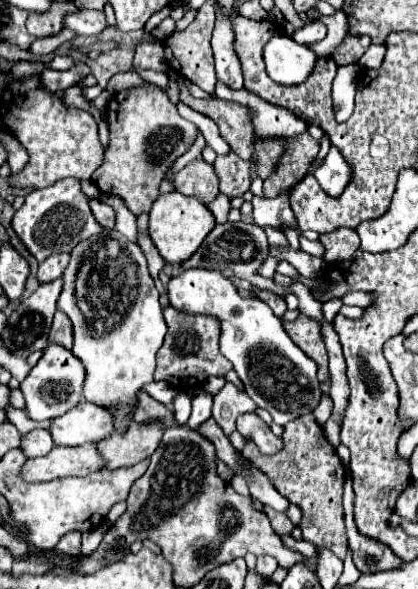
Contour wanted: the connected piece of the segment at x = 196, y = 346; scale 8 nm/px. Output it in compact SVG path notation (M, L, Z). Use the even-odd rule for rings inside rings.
M167 307L165 321L169 331L165 335L163 347L157 351L155 381L167 381L175 389L187 391L187 389L193 389L195 385L203 385L207 375L225 377L225 373L233 369L233 365L219 351L221 321L217 321L217 317L189 315L189 313L175 311L173 307Z

